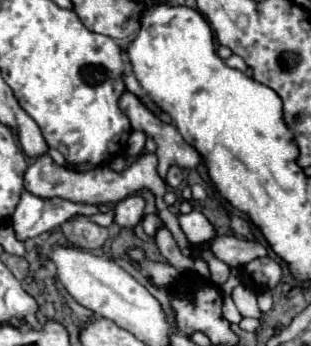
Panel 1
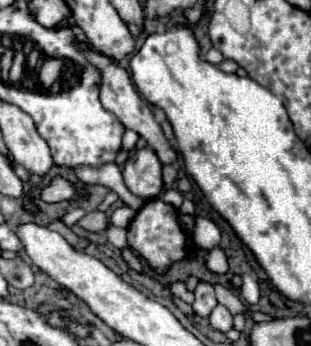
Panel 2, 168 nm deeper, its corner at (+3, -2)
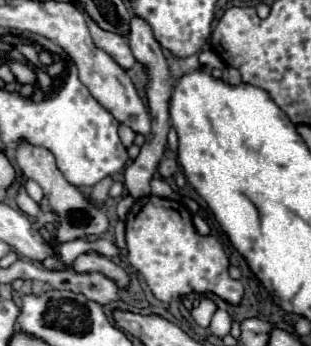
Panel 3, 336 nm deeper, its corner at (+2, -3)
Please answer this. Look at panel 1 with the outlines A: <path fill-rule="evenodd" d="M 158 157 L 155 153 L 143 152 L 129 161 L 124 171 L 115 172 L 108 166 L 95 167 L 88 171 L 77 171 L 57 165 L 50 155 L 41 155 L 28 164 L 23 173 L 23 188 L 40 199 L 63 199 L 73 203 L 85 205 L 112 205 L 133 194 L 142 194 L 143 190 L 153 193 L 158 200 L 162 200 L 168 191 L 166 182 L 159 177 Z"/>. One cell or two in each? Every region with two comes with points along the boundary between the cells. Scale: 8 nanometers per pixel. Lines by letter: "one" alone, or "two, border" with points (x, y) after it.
A: one

